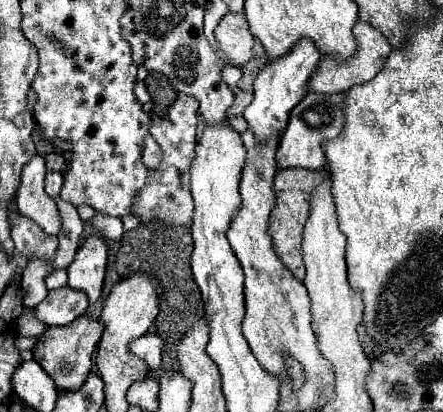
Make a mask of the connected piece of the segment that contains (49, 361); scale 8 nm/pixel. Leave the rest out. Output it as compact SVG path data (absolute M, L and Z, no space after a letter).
M87 316L73 320L73 324L67 326L53 326L39 338L39 344L35 348L35 360L55 380L59 390L75 392L85 384L93 368L93 352L99 344L99 336L101 336L101 322L91 320Z

